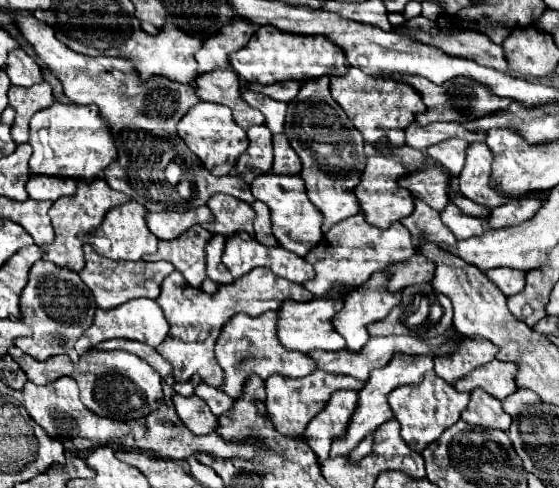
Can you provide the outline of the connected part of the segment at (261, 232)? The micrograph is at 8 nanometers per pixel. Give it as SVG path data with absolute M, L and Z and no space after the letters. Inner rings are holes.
M255 201L251 207L255 209L255 239L265 247L275 247L277 239L271 233L271 219L269 219L271 211L267 211L267 207L261 201Z

